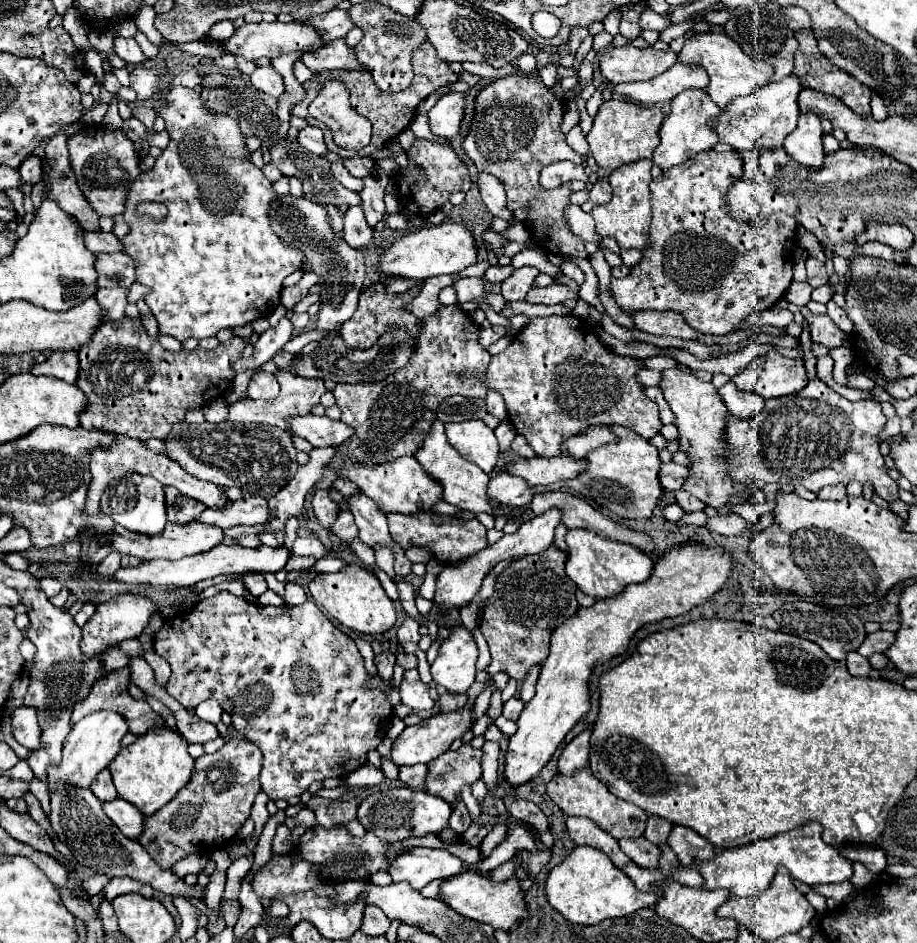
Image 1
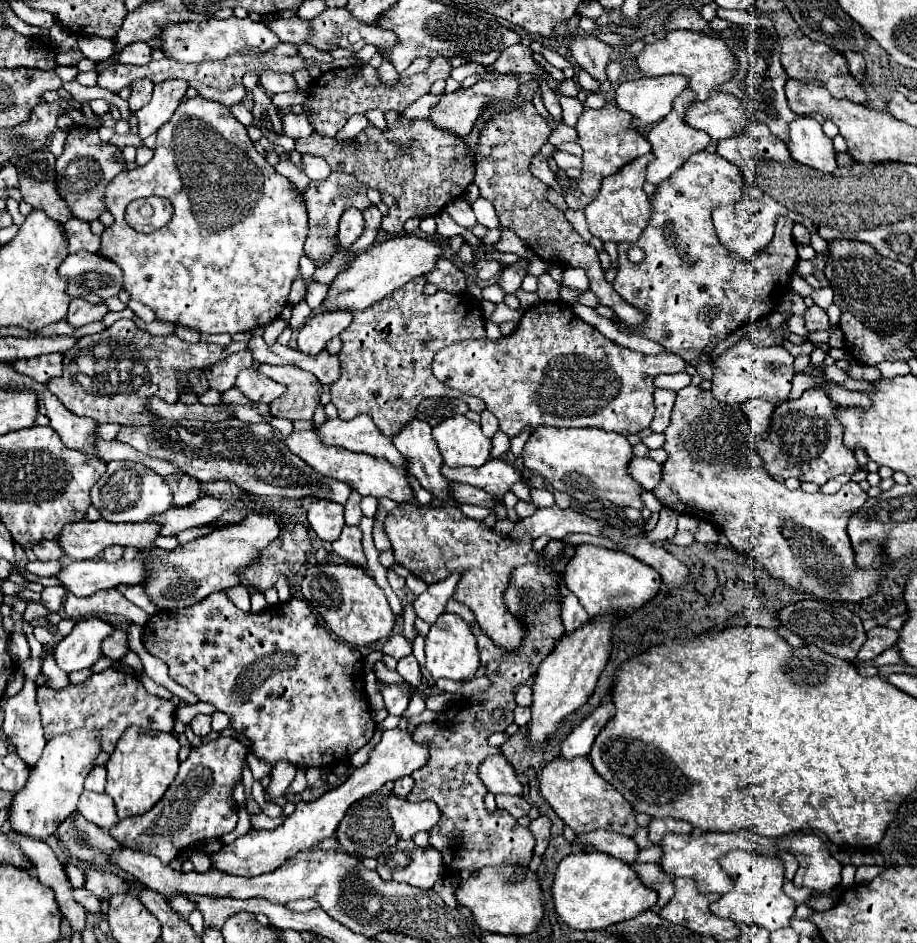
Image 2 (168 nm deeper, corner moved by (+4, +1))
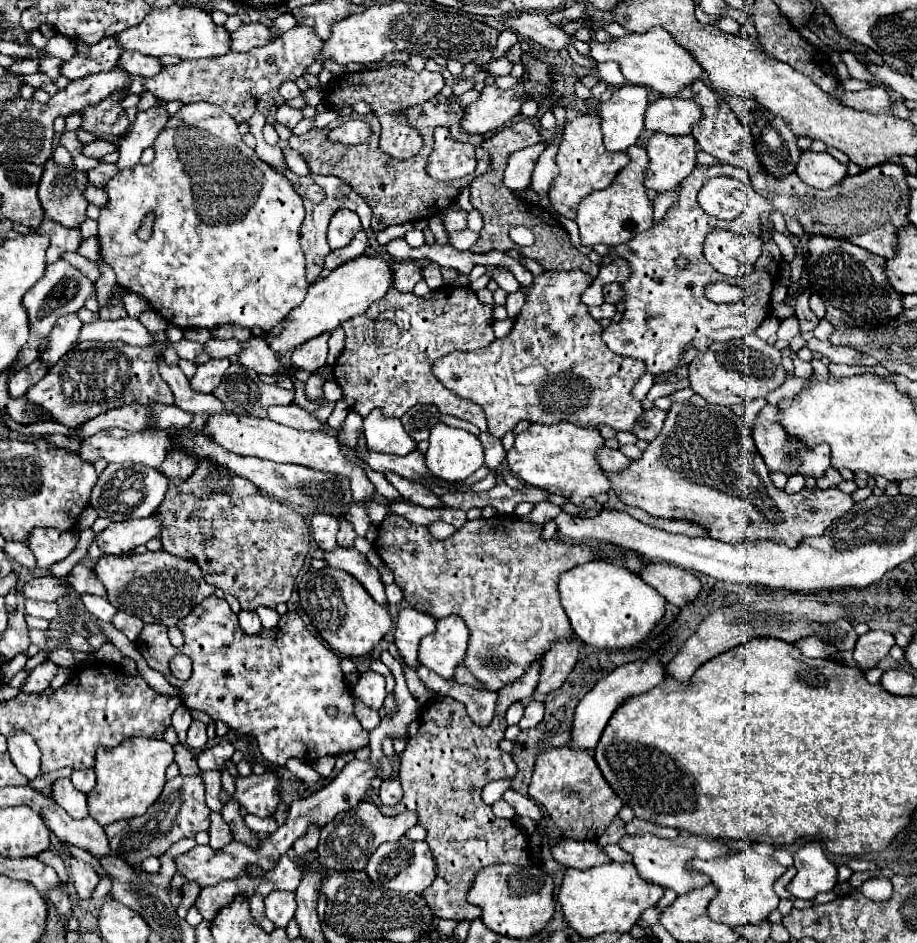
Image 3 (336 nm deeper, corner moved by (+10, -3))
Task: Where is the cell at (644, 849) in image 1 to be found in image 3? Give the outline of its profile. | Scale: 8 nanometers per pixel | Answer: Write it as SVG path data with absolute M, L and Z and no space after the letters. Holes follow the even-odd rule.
M561 838L557 846L551 848L553 858L565 868L591 868L609 862L609 856L593 840L565 840Z

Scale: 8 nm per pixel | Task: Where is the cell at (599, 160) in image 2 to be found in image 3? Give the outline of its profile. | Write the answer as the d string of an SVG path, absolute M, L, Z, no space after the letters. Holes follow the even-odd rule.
M581 114L581 116L573 118L571 122L565 124L565 128L563 128L563 142L559 146L555 162L559 166L559 174L551 182L549 200L551 200L553 208L561 216L565 216L569 220L575 220L579 202L589 192L593 192L595 188L597 190L599 188L607 188L607 184L617 176L617 172L621 168L625 168L631 160L629 160L627 152L609 152L605 148L599 114Z

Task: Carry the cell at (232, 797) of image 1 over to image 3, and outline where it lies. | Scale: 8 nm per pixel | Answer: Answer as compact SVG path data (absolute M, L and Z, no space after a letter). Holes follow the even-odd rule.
M201 774L177 776L167 780L157 802L133 820L107 826L107 838L113 850L117 850L129 864L141 864L149 856L163 856L175 842L183 838L195 838L197 832L209 832L209 808L205 804L205 782Z

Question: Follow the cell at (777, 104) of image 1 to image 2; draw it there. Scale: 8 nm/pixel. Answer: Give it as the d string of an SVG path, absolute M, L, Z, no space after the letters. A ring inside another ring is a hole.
M711 92L707 102L693 102L685 112L685 124L707 132L713 140L739 134L751 116L731 94Z

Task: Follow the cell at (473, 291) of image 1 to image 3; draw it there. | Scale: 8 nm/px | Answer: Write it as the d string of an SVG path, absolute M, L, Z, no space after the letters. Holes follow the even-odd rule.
M411 260L393 262L393 288L401 292L411 292L417 282L423 280L423 268Z

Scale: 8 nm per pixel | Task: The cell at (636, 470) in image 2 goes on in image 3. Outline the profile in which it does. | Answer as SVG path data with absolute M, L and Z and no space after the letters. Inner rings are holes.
M611 448L601 450L599 462L601 462L601 468L609 474L621 474L631 464L631 460L621 450L611 450Z

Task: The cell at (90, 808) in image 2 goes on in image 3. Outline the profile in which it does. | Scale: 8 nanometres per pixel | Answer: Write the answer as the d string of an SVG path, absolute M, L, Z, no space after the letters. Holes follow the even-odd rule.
M59 778L53 782L53 800L69 812L69 816L81 820L89 816L89 806L87 806L87 796L77 792L77 788L73 788L69 778Z

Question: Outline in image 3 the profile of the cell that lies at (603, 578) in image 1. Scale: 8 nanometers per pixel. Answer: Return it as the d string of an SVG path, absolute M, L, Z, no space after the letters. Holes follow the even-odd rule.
M591 560L563 572L559 594L575 636L597 648L627 648L643 640L665 610L665 598L653 586L647 586L639 574L609 560Z

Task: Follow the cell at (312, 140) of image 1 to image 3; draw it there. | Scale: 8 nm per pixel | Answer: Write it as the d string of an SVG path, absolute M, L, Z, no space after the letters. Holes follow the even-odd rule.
M279 106L279 108L277 108L275 118L277 118L277 122L279 122L279 124L283 124L283 126L287 126L287 128L295 128L295 124L303 120L303 114L301 114L299 110L295 110L295 108Z

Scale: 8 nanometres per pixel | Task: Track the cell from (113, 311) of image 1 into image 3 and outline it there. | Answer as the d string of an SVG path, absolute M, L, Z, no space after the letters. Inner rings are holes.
M77 312L59 316L53 330L51 330L51 334L47 336L49 338L49 348L39 358L51 368L67 350L73 348L73 342L77 340L77 334L79 334L81 326L83 324L81 324Z

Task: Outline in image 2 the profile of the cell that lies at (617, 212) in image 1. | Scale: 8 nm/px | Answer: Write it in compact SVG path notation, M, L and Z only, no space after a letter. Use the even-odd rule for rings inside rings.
M645 154L629 164L625 164L617 174L605 178L601 182L597 198L585 208L589 230L595 238L603 242L637 242L641 236L641 230L647 226L651 218L651 206L649 196L643 192L645 184L645 168L653 160L653 154Z

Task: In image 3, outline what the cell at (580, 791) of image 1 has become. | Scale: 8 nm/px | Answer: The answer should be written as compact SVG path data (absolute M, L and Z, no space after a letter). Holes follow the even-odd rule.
M567 746L553 748L537 758L529 784L529 798L541 804L561 830L563 838L571 840L597 840L623 808L621 798L617 798L611 786L601 778L591 752Z

